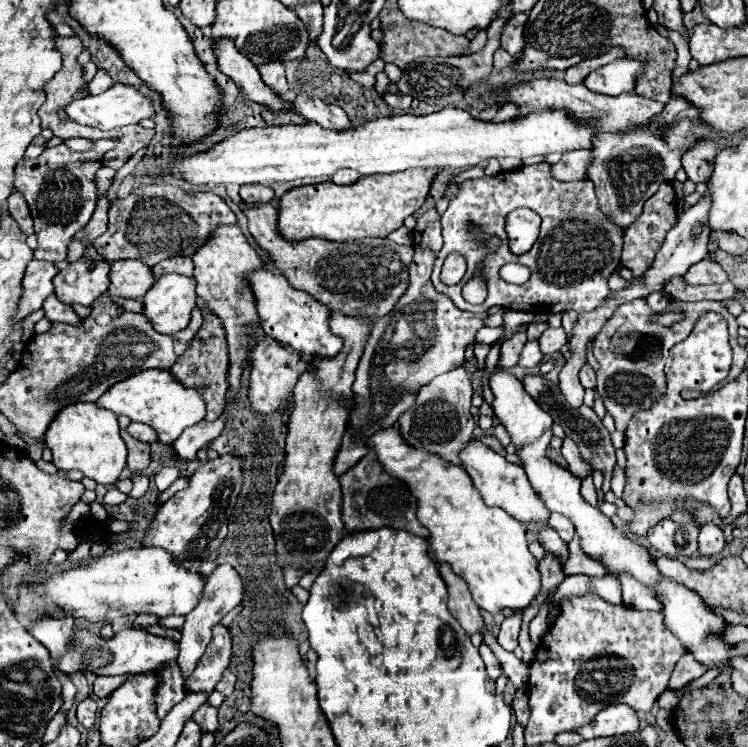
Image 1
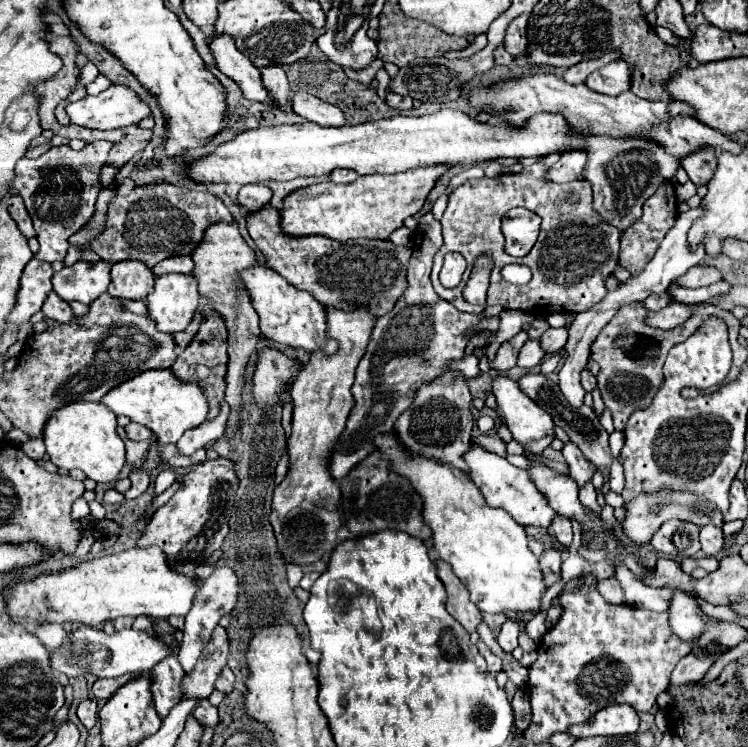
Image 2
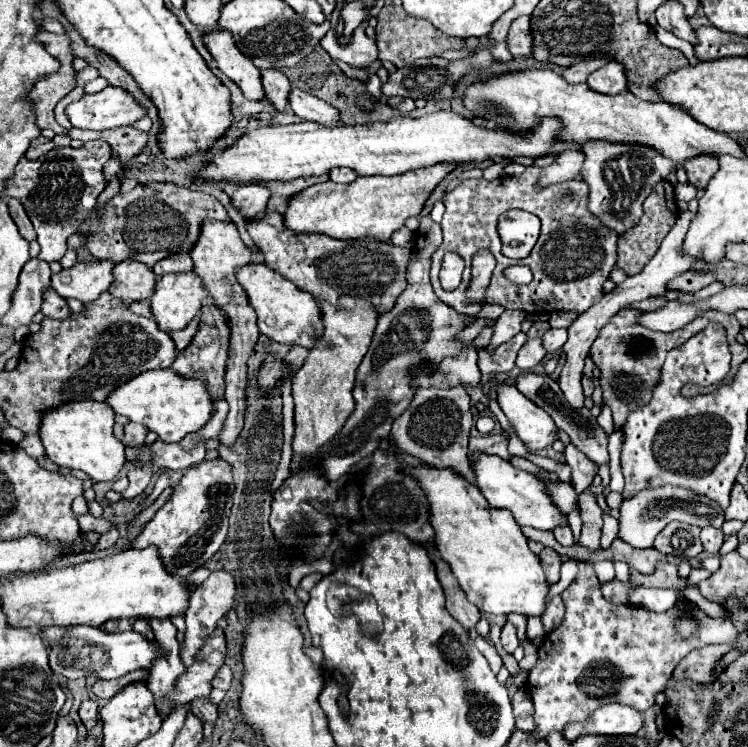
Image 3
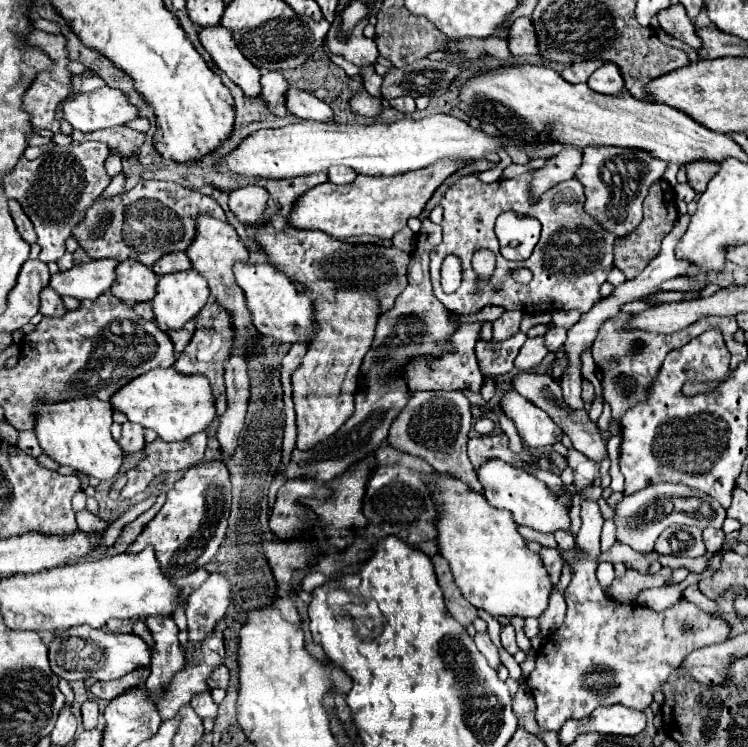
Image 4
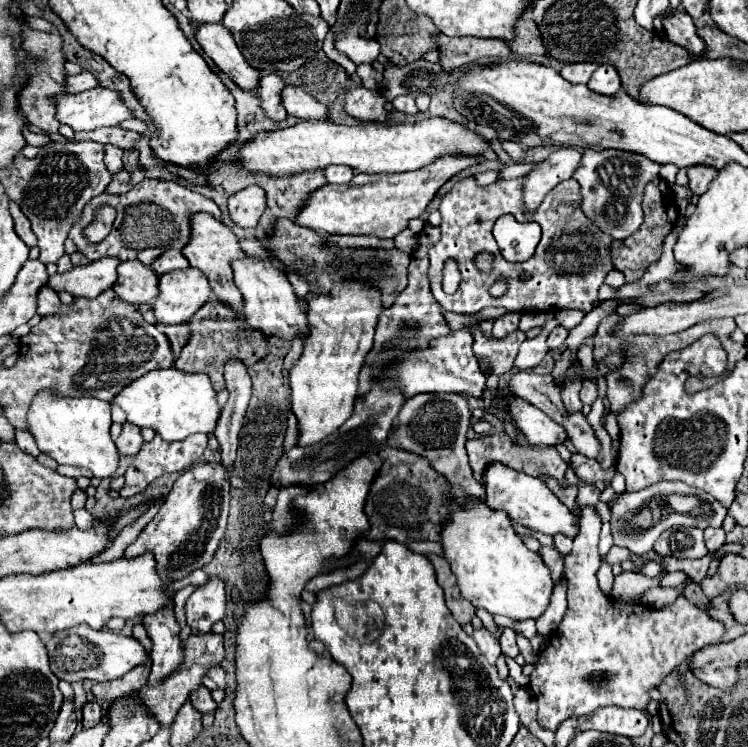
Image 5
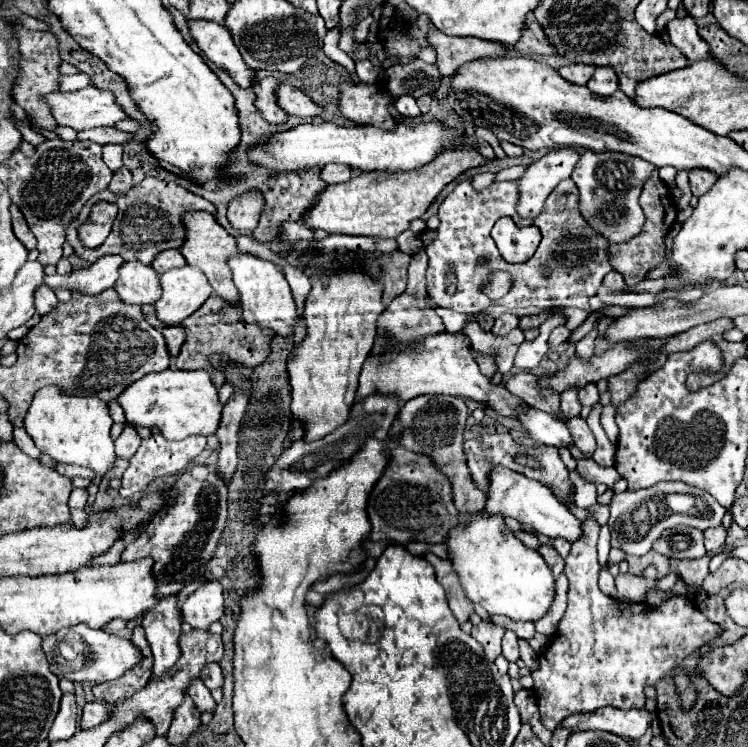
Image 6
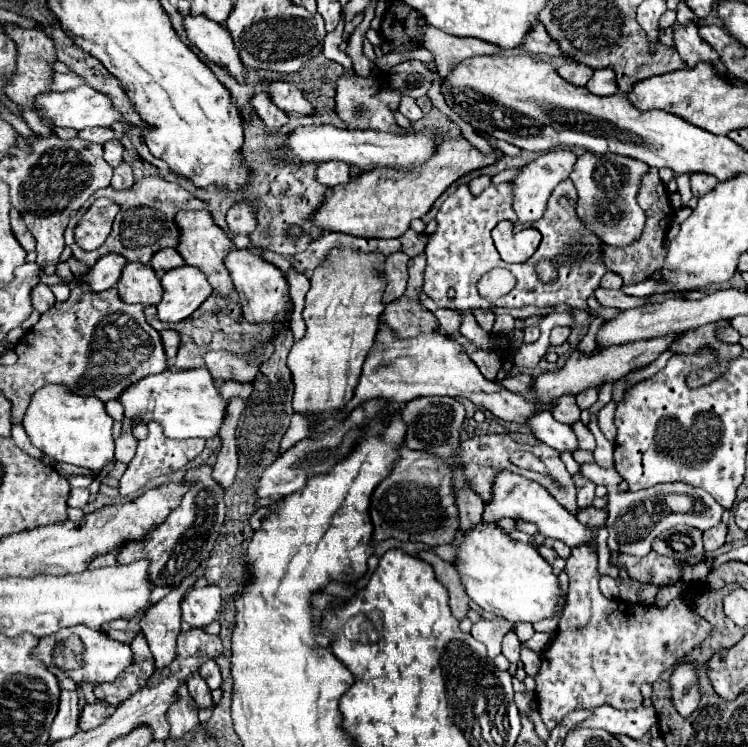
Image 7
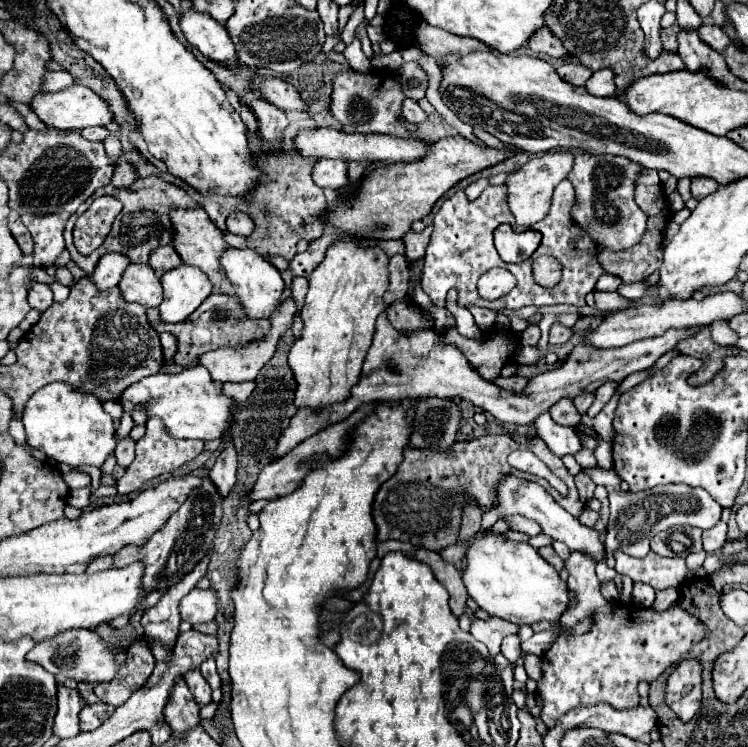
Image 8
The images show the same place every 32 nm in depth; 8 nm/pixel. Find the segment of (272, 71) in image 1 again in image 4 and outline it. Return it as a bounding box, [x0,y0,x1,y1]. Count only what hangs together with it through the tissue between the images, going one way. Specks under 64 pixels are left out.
[262,72,288,116]

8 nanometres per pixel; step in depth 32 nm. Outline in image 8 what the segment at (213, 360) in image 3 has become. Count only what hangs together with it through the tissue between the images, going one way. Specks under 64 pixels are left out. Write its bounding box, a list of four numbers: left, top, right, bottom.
[146,294,270,368]

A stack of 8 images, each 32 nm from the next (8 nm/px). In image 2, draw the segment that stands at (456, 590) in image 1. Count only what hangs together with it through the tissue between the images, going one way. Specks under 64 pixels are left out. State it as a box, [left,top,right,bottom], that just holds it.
[436,560,482,632]

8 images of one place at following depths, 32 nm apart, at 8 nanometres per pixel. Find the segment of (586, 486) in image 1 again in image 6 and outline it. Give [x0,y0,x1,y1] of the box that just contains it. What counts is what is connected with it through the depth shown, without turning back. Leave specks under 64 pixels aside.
[532,514,720,730]

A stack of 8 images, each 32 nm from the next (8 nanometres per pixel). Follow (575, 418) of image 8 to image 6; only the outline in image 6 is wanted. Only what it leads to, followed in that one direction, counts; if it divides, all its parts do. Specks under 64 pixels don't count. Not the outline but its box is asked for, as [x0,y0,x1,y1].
[560,388,582,418]

